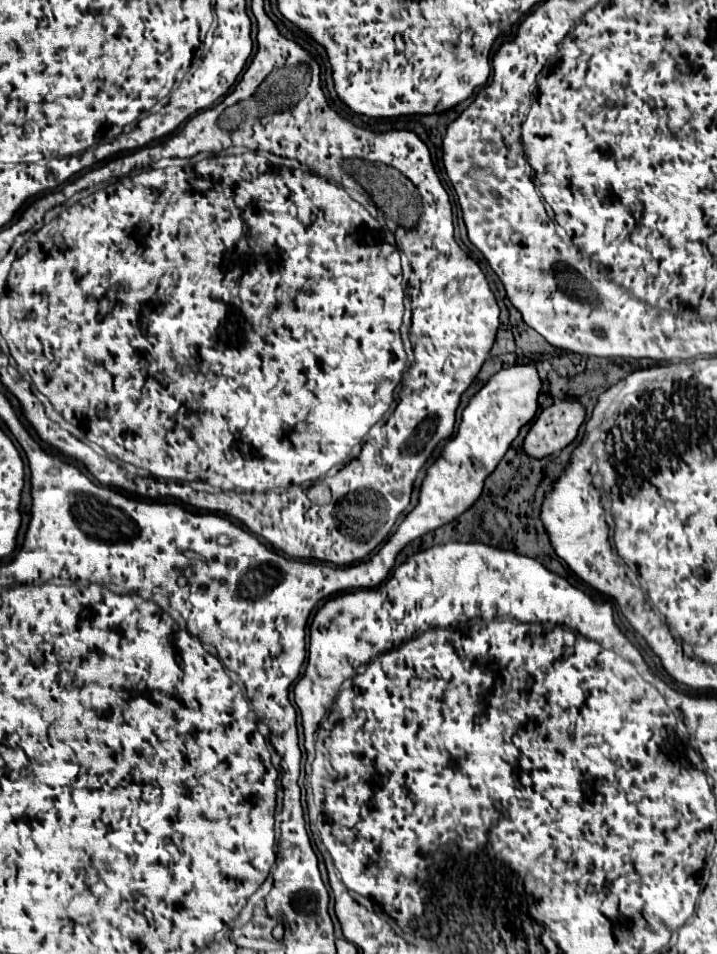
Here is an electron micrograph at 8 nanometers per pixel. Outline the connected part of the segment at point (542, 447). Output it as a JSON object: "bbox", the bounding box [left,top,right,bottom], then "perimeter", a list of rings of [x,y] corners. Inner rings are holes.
{"bbox":[524,401,586,457],"perimeter":[[[554,401],[546,407],[524,439],[524,451],[530,457],[546,457],[570,445],[586,419],[586,407],[580,401]]]}

